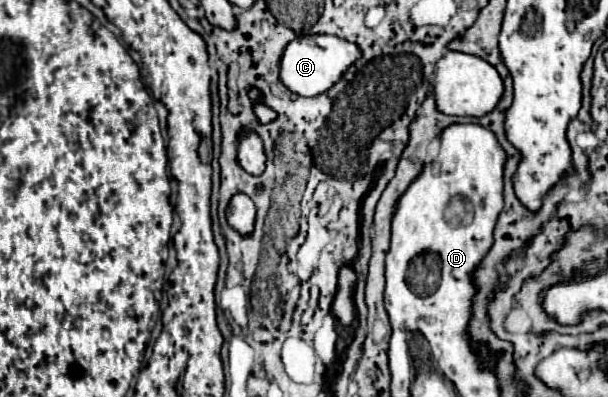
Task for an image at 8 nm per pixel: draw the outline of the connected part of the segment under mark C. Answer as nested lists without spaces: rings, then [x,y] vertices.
[[[309,34],[293,40],[281,60],[281,80],[283,84],[299,94],[299,96],[319,96],[321,92],[327,92],[341,76],[347,72],[347,68],[361,58],[361,48],[357,44],[351,44],[337,36],[319,36]]]

